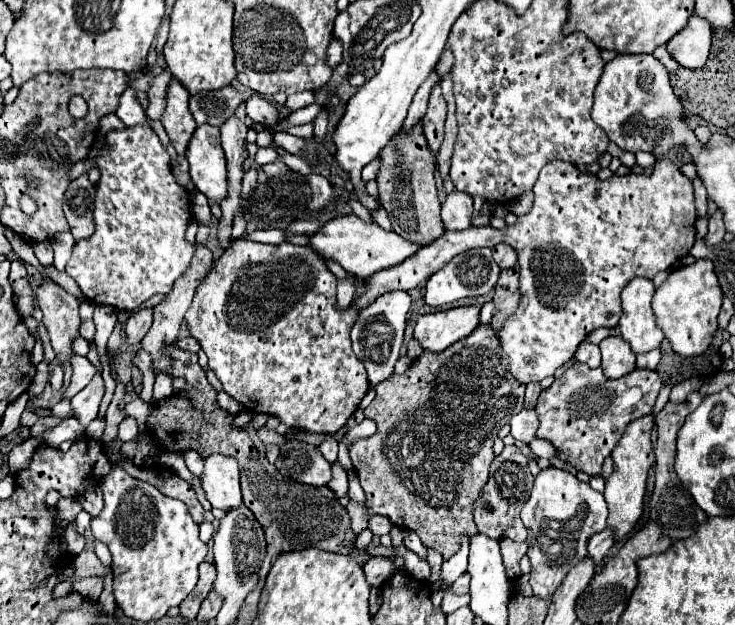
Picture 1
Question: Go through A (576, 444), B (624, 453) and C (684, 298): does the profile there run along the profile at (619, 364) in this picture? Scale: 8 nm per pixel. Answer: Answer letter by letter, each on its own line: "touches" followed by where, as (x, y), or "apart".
A: touches (614, 378)
B: apart
C: apart

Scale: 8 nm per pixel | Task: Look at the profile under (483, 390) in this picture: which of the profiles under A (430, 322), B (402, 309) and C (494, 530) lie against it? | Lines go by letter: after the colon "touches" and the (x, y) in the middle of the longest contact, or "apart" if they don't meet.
A: touches (453, 344)
B: touches (384, 379)
C: touches (479, 495)

